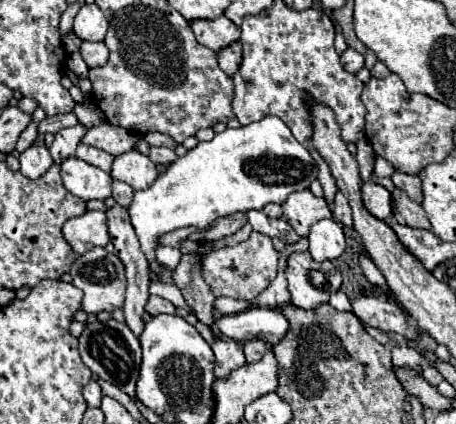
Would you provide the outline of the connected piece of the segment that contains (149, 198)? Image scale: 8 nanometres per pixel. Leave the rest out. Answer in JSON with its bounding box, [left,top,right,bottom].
[128,116,318,264]

